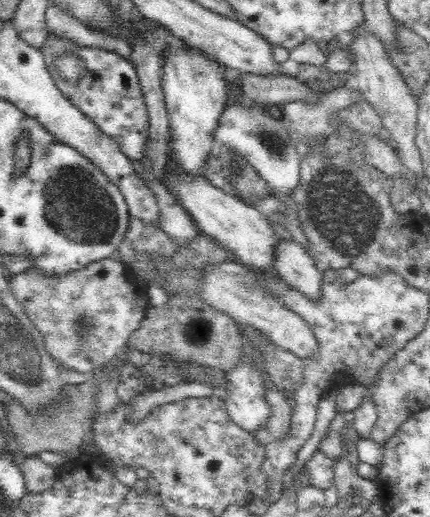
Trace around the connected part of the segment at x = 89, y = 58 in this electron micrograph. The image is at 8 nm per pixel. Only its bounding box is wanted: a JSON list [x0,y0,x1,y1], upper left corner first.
[42,31,151,162]

